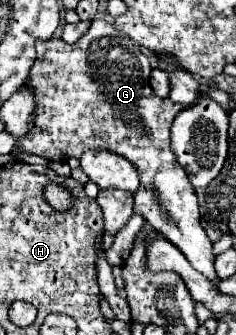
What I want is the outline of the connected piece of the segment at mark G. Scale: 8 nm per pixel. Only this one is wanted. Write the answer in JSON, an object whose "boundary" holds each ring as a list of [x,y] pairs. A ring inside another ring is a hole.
{"boundary":[[[115,30],[115,60],[113,60],[113,48],[109,58],[103,54],[103,66],[99,64],[99,58],[81,46],[71,46],[63,40],[51,38],[51,40],[39,40],[35,42],[37,48],[37,60],[31,66],[31,72],[27,76],[27,88],[31,90],[35,98],[35,124],[29,130],[27,136],[23,136],[23,144],[17,142],[17,148],[35,154],[47,160],[57,160],[57,162],[67,162],[69,158],[81,158],[87,150],[107,150],[115,152],[127,160],[133,162],[137,168],[141,186],[135,194],[135,206],[133,212],[141,214],[153,230],[159,230],[169,242],[173,242],[185,258],[191,262],[191,266],[201,272],[215,288],[219,284],[219,276],[215,274],[213,254],[213,242],[207,238],[199,218],[199,204],[195,190],[185,174],[185,170],[179,166],[175,160],[175,154],[171,152],[171,140],[169,140],[169,128],[175,118],[175,114],[181,110],[175,102],[169,98],[159,98],[153,94],[151,84],[149,84],[149,72],[151,72],[151,62],[149,56],[135,46],[125,34]]]}

